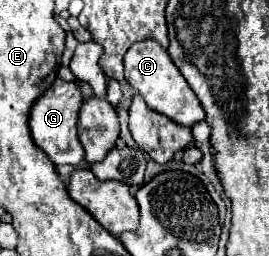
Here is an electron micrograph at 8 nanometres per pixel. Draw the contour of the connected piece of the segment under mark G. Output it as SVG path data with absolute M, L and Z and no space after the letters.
M57 78L49 90L33 104L31 110L31 136L35 144L51 158L53 164L73 164L79 166L83 160L83 146L77 138L77 118L79 118L79 108L83 104L81 90L77 82L65 82Z

